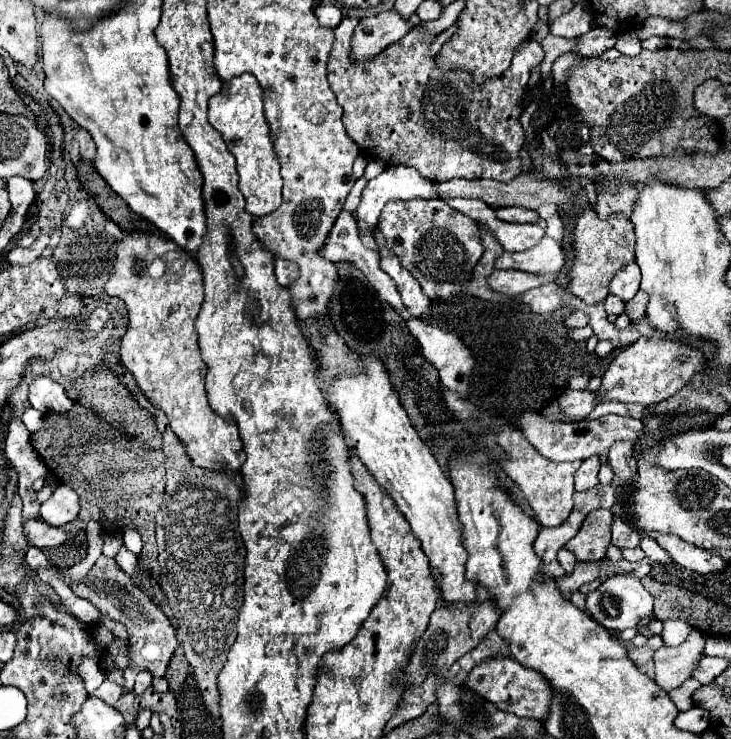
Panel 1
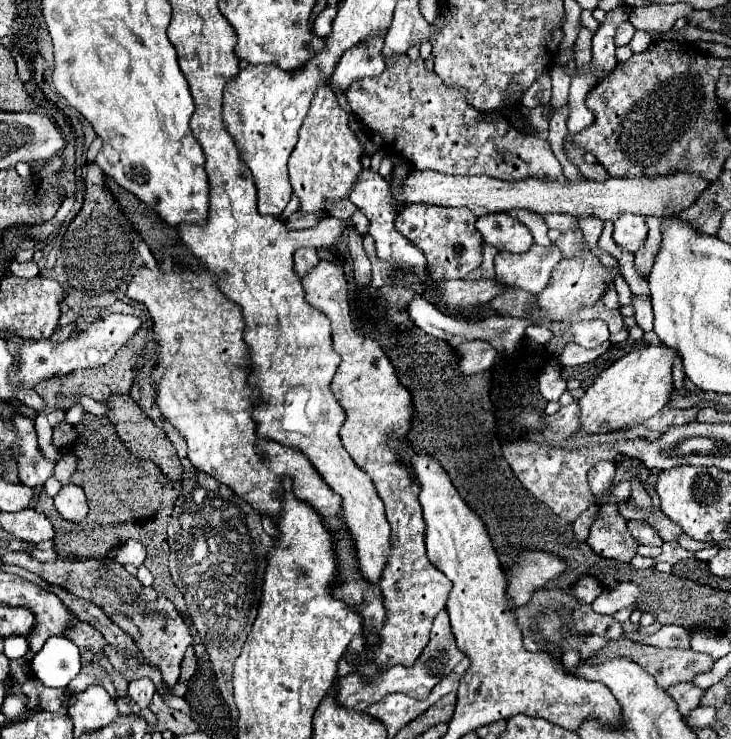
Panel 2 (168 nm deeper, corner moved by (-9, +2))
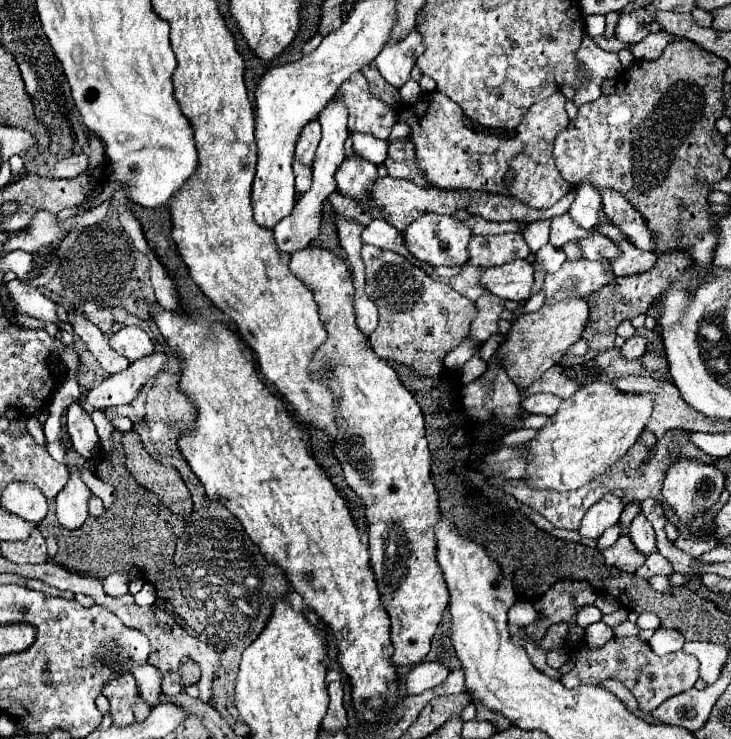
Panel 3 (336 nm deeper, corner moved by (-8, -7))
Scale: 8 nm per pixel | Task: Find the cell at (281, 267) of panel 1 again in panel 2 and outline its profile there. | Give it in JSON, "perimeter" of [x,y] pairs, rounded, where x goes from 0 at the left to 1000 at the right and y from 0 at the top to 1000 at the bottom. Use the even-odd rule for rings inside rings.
{"perimeter":[[[413,334],[402,342],[402,364],[410,375],[416,375],[424,364],[430,364],[435,356],[435,342],[432,337],[421,337],[421,334]]]}

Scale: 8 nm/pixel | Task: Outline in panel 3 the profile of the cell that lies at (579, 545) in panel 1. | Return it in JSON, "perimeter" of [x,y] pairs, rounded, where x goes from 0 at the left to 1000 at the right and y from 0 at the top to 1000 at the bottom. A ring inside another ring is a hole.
{"perimeter":[[[858,723],[847,725],[844,733],[836,742],[822,744],[822,750],[825,750],[830,766],[841,766],[852,774],[869,774],[882,760],[882,752],[866,739],[866,733],[860,731]]]}

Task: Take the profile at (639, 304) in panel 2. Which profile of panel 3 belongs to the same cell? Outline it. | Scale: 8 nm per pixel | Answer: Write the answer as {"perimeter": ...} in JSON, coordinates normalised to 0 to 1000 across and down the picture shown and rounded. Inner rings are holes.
{"perimeter":[[[866,455],[860,457],[852,468],[850,468],[850,479],[858,484],[858,487],[866,487],[866,484],[874,484],[882,479],[882,471],[885,471],[885,457],[882,455]]]}

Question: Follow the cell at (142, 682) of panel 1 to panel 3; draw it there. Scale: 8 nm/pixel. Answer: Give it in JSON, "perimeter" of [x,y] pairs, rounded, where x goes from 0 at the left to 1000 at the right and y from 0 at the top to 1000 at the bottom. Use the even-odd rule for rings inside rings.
{"perimeter":[[[187,942],[185,953],[182,953],[182,966],[185,966],[185,974],[187,974],[187,977],[196,977],[196,974],[201,972],[204,961],[207,961],[207,955],[204,955],[204,953],[201,953],[193,942]]]}

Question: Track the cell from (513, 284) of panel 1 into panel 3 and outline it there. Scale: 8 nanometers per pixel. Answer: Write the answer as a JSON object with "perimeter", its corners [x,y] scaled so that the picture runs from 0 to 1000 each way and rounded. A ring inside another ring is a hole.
{"perimeter":[[[497,333],[494,346],[502,371],[502,401],[518,417],[516,447],[505,455],[510,476],[524,487],[557,493],[579,509],[601,506],[609,479],[642,452],[642,441],[655,422],[653,411],[532,338]]]}

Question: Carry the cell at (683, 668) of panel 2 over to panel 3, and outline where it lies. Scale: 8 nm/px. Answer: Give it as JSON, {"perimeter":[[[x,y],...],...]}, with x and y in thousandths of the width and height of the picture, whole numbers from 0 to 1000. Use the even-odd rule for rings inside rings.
{"perimeter":[[[836,863],[828,874],[817,880],[806,880],[800,869],[792,869],[789,877],[784,877],[781,890],[787,893],[787,904],[776,912],[770,912],[767,923],[776,931],[787,931],[795,926],[819,926],[828,917],[841,917],[852,923],[863,939],[871,945],[877,961],[893,963],[904,950],[912,945],[932,939],[951,928],[956,917],[956,896],[953,890],[937,885],[934,880],[912,885],[912,888],[896,888],[882,866],[871,863]]]}

